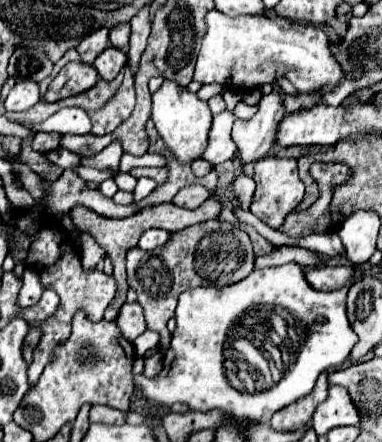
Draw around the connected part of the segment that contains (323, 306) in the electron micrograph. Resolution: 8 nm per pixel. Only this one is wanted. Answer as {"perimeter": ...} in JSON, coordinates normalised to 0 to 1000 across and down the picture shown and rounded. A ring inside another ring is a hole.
{"perimeter":[[[749,595],[738,604],[665,609],[644,631],[581,654],[492,654],[466,676],[461,749],[450,758],[450,785],[429,803],[424,839],[398,857],[361,848],[351,853],[351,867],[372,880],[377,903],[403,912],[414,925],[435,925],[450,912],[476,907],[508,930],[581,925],[613,934],[618,943],[670,952],[707,948],[738,921],[806,894],[843,839],[895,826],[895,817],[916,803],[937,771],[937,758],[916,744],[916,726],[906,717],[906,663],[924,643],[927,633],[919,631],[895,654],[853,663],[827,658],[801,640],[796,613],[780,595]],[[665,690],[754,699],[759,713],[791,731],[796,776],[780,794],[780,812],[770,812],[770,826],[738,844],[738,862],[728,862],[717,880],[696,880],[696,889],[623,889],[592,871],[592,844],[581,844],[581,781],[592,776],[602,735],[613,735],[613,726],[623,726],[623,717],[634,717],[634,708]]]}

